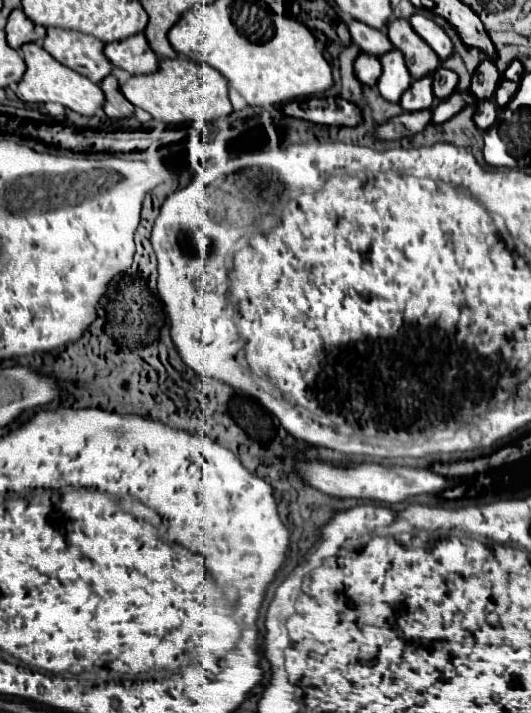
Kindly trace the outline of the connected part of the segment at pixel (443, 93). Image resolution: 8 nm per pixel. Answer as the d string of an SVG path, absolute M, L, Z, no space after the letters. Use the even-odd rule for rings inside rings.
M436 69L432 73L432 79L434 79L434 95L438 99L446 99L450 97L454 91L456 91L456 85L458 85L458 75L450 69Z

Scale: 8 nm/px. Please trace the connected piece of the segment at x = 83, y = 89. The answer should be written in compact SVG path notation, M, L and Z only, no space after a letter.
M26 43L22 49L20 49L28 69L22 77L22 81L18 83L18 89L16 89L16 95L18 99L26 101L26 103L48 103L48 101L54 101L54 103L60 103L80 115L94 115L96 109L100 109L104 105L104 91L100 89L100 85L92 83L90 79L86 79L84 75L68 69L66 65L58 63L48 51L44 51L44 47L40 43Z

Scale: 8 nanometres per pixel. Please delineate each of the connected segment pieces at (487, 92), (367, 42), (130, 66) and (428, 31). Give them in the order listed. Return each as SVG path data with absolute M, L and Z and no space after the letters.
M484 59L474 75L472 75L472 85L470 85L470 91L472 95L482 101L482 99L492 99L494 97L494 91L498 89L498 79L500 79L500 71L494 63L494 59Z
M344 17L344 23L352 35L352 41L360 47L360 51L366 51L370 55L384 55L386 51L392 49L392 43L382 29L374 29L362 21Z
M144 33L104 45L106 59L130 75L148 75L158 69L158 57L150 49Z
M420 13L412 15L410 23L416 29L416 33L436 51L436 55L442 61L448 59L448 55L454 51L454 43L452 43L452 39L448 37L448 33L438 23L434 23L432 19L428 19L428 17L420 15Z

